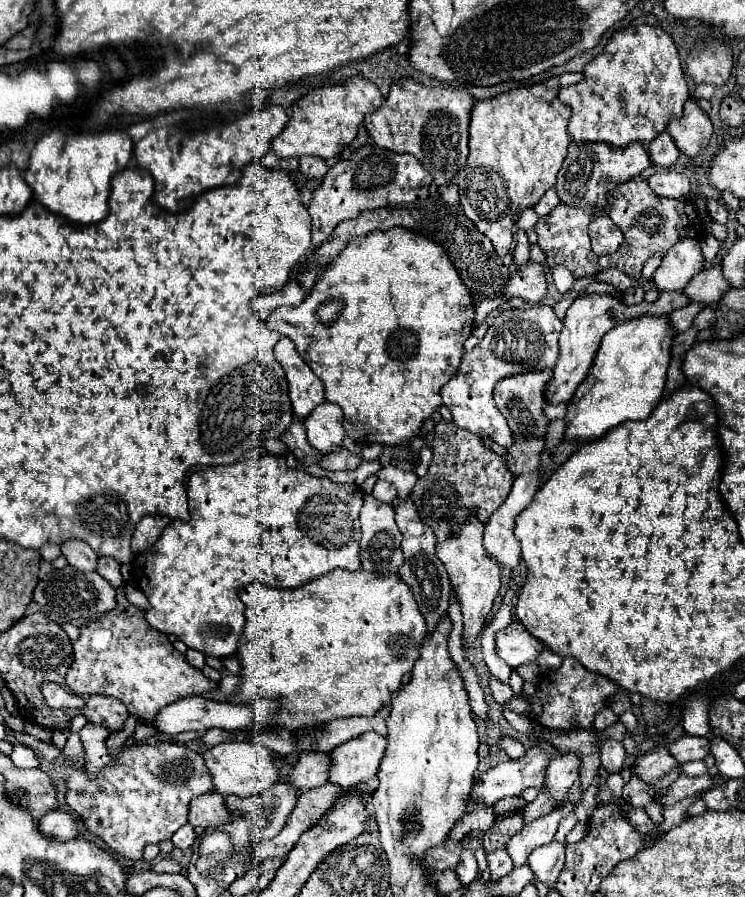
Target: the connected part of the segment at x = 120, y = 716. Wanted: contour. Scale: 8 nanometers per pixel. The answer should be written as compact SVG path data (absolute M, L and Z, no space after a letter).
M100 697L100 715L108 715L108 719L104 721L106 727L118 729L126 721L128 711L126 711L126 707L120 701L108 699L108 697Z

